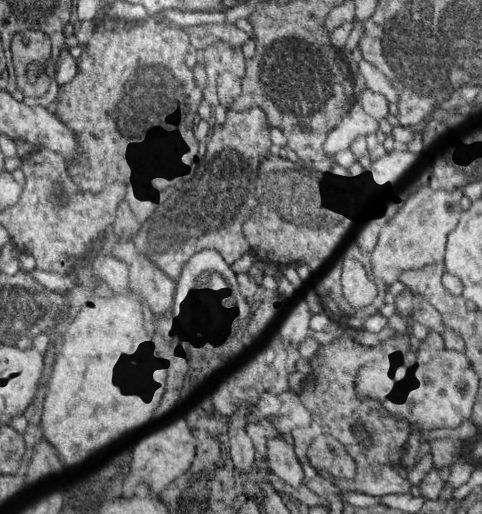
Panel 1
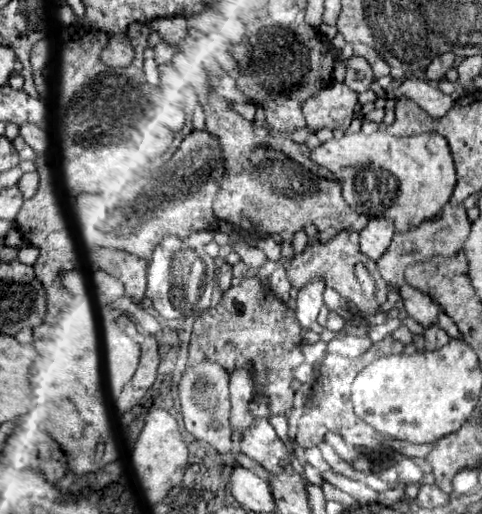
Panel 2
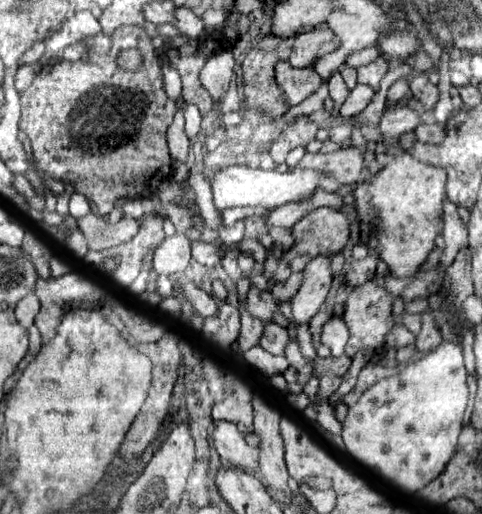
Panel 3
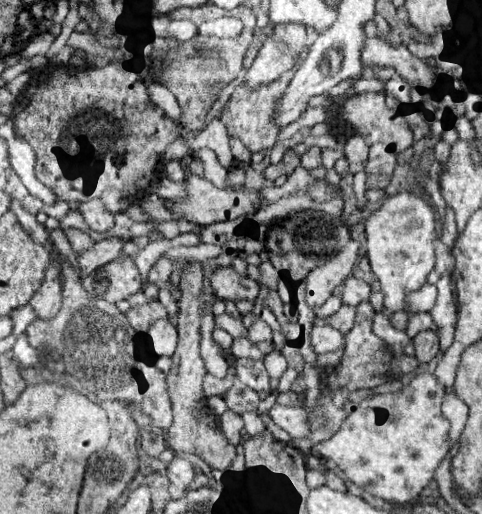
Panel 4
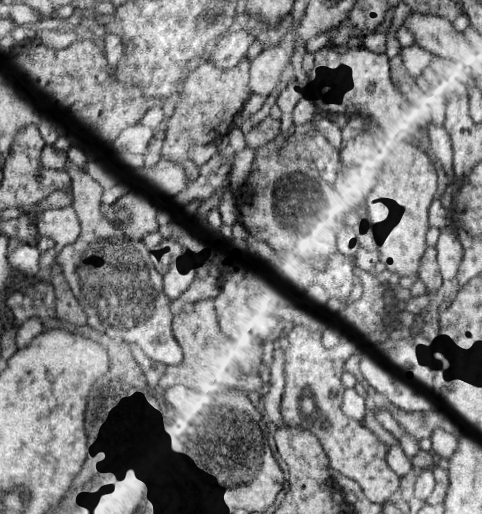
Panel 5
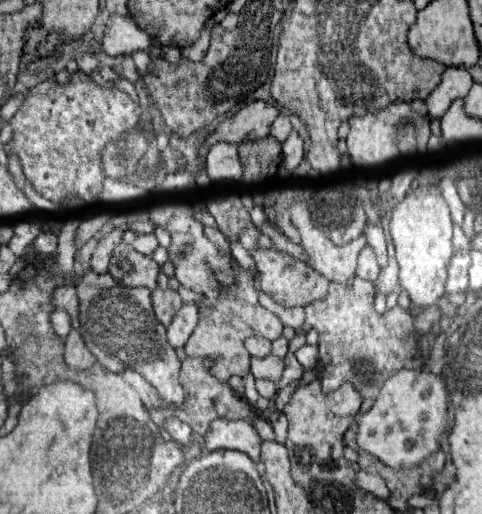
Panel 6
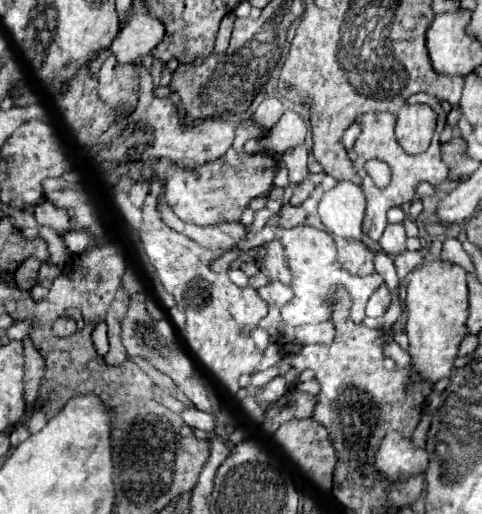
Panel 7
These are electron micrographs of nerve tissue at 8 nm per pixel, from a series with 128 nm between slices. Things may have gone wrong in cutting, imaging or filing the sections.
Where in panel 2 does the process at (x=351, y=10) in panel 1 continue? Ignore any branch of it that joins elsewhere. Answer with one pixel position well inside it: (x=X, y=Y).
(x=315, y=13)

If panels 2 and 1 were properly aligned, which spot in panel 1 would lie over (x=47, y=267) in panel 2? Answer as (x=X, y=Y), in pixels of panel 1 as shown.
(x=42, y=273)

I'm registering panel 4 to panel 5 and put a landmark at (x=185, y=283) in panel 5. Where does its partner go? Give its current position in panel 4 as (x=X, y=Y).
(x=170, y=351)

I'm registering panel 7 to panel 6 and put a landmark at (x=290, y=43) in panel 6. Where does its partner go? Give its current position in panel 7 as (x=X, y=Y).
(x=309, y=43)

